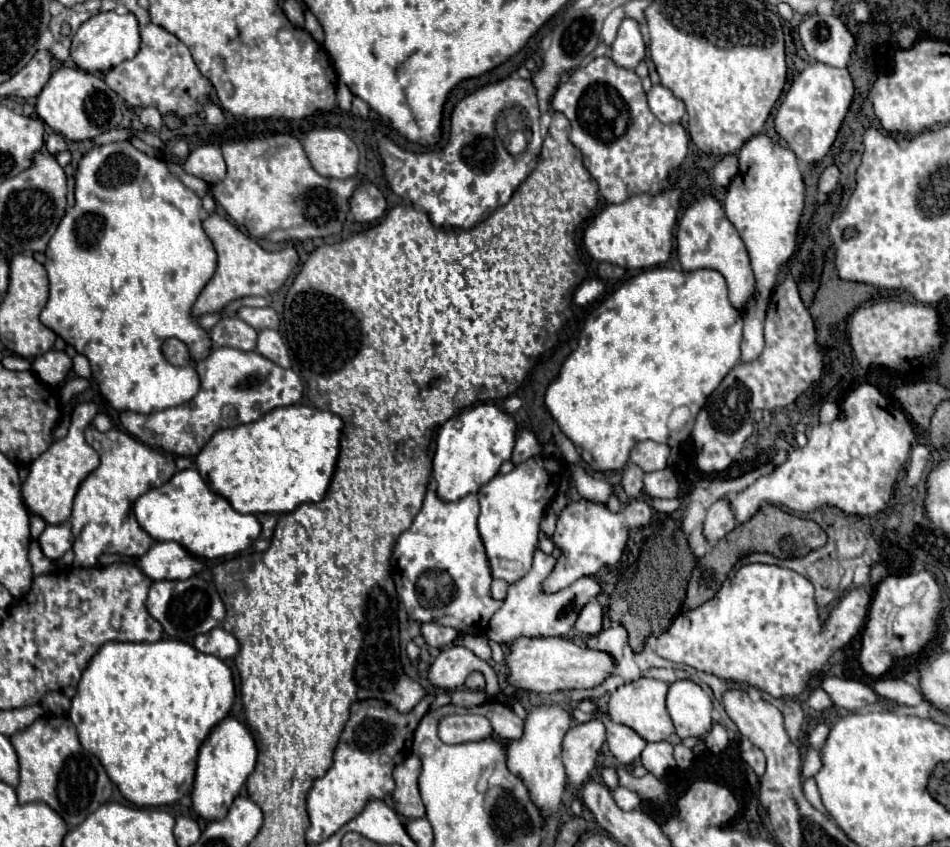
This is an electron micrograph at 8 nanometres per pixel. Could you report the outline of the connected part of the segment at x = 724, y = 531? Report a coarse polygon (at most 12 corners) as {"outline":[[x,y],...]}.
{"outline":[[728,499],[716,501],[704,521],[704,537],[716,545],[736,527]]}

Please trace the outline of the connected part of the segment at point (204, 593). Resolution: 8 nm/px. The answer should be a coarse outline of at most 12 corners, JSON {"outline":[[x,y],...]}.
{"outline":[[202,577],[156,581],[148,613],[192,643],[226,609]]}

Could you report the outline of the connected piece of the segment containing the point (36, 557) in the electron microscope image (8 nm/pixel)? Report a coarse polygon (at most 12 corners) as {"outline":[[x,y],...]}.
{"outline":[[38,541],[29,545],[28,559],[34,576],[54,572],[54,563],[44,556]]}

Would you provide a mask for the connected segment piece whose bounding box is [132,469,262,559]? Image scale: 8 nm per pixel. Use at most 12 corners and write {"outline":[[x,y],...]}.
{"outline":[[196,469],[134,501],[154,541],[198,559],[248,549],[260,535]]}

